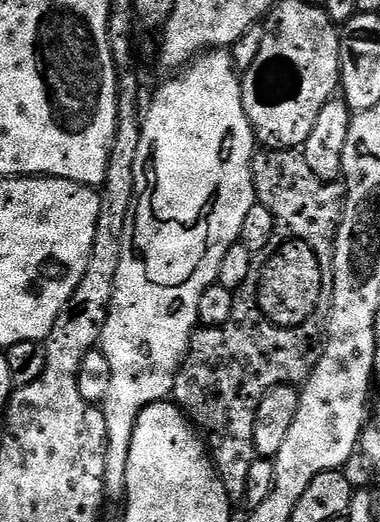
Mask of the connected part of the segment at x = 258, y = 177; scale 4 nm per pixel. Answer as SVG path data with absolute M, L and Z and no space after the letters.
M264 148L253 154L252 181L257 201L271 208L276 219L274 238L310 238L324 252L336 253L336 232L346 199L343 183L323 180L306 166L303 151L290 148Z

